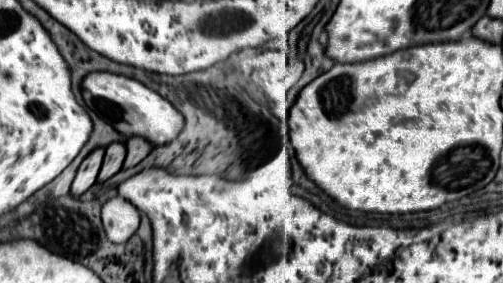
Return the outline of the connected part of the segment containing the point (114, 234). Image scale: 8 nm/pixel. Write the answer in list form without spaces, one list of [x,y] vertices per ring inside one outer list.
[[[121,197],[109,199],[101,209],[103,231],[111,243],[127,243],[139,227],[141,213]]]

